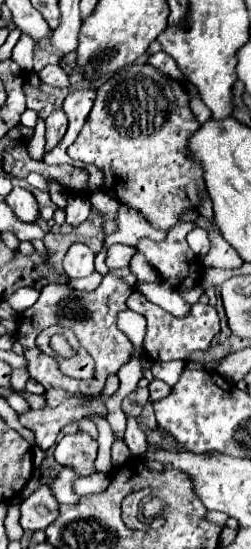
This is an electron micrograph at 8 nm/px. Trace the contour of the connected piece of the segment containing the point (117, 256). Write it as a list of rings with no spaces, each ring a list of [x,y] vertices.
[[[113,244],[109,250],[107,250],[107,258],[105,258],[105,264],[109,268],[127,268],[131,258],[135,256],[137,248],[135,246],[125,246],[125,244]]]

